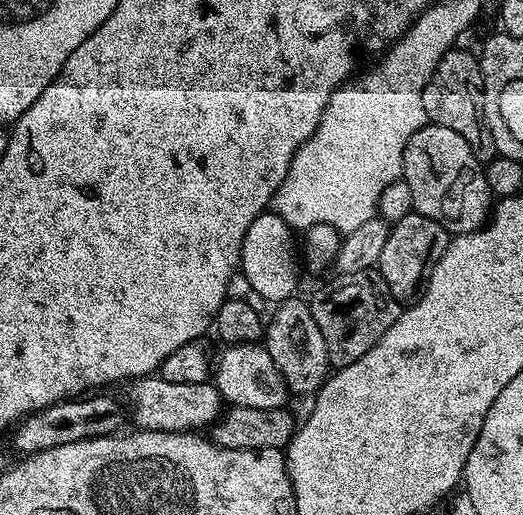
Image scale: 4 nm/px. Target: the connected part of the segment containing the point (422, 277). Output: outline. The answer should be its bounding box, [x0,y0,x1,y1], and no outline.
[377,210,449,306]

